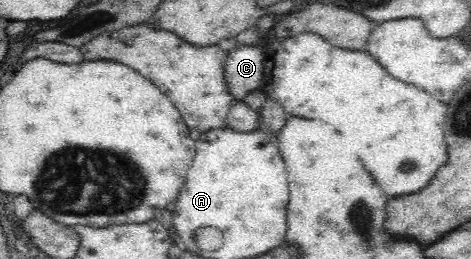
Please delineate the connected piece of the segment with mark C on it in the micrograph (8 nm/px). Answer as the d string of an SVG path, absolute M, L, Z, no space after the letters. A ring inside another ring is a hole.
M235 45L225 57L225 77L234 100L244 101L254 89L261 88L267 79L267 55L257 46Z

